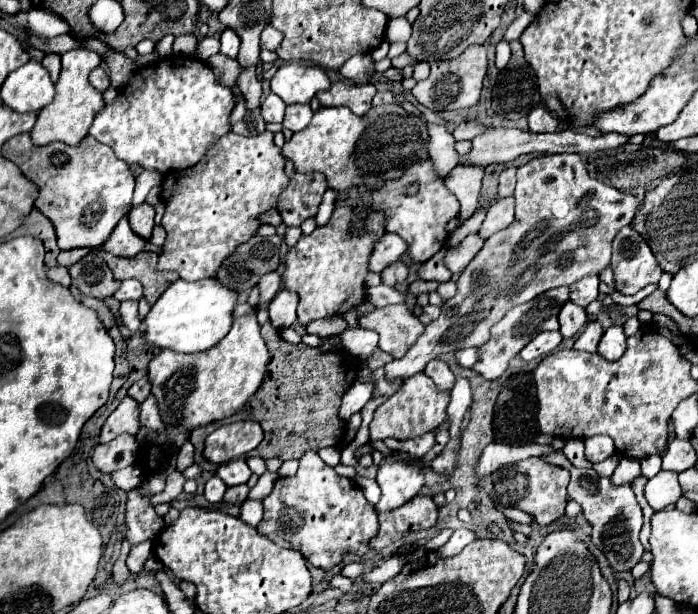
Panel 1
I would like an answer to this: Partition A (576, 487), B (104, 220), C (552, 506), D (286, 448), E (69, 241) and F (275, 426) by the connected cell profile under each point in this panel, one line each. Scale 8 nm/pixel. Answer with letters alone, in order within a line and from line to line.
A
B E
C
D F

